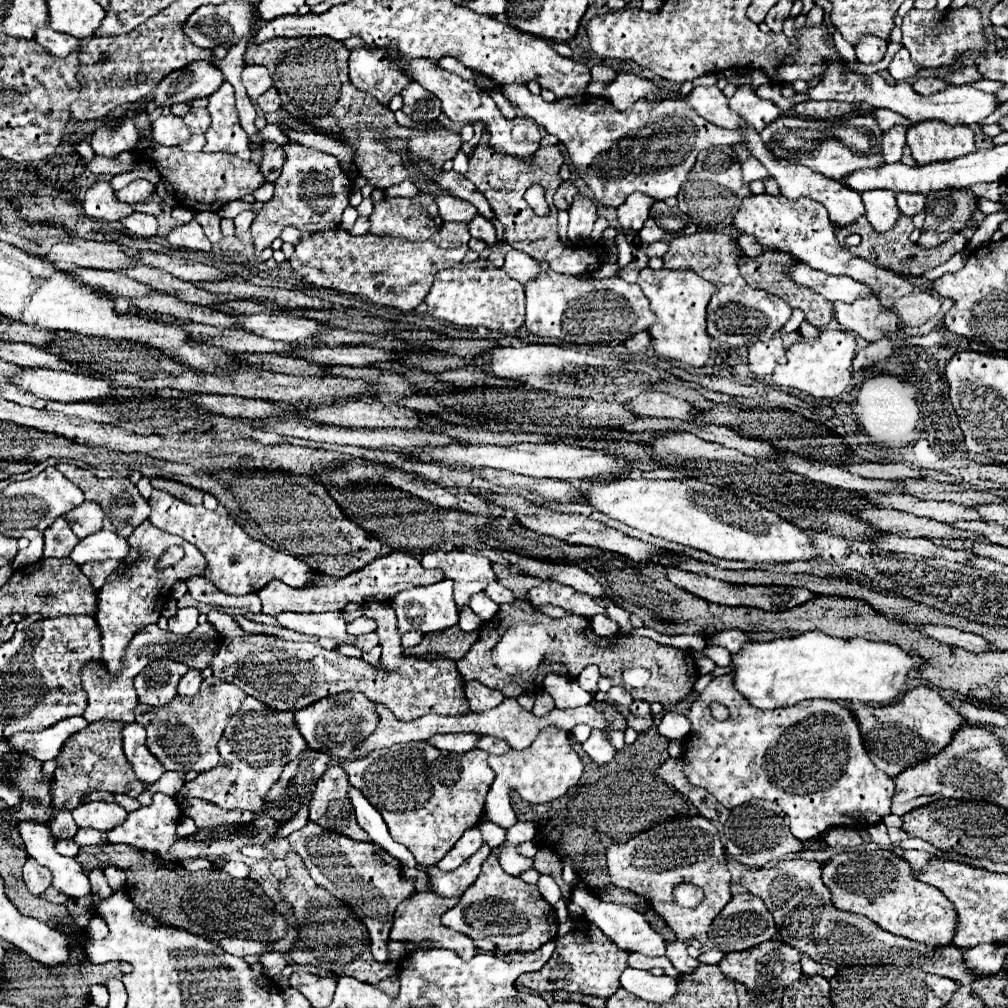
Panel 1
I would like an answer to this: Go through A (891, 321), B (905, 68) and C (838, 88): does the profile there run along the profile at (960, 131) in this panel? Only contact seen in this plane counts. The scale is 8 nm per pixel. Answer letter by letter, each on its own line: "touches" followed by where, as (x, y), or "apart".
A: apart
B: apart
C: touches (942, 122)

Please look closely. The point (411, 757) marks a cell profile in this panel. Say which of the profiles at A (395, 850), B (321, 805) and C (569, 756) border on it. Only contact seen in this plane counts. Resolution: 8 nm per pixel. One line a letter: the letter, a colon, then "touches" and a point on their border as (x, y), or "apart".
A: touches (385, 824)
B: touches (347, 775)
C: touches (494, 775)

